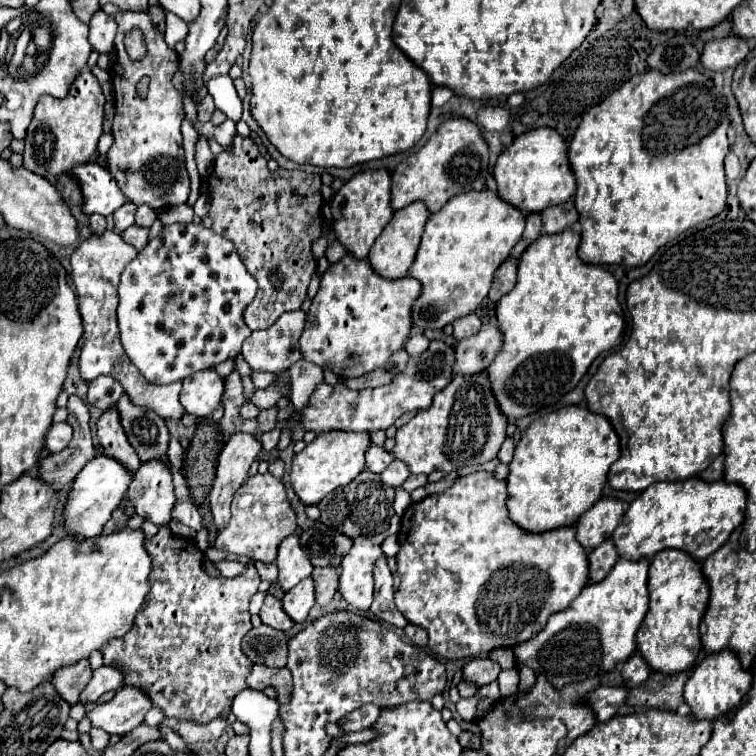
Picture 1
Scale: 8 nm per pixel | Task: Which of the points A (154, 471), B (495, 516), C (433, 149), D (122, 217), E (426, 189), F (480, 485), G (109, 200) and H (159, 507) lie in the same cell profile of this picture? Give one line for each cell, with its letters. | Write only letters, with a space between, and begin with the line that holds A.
A H
B F
C E
D
G

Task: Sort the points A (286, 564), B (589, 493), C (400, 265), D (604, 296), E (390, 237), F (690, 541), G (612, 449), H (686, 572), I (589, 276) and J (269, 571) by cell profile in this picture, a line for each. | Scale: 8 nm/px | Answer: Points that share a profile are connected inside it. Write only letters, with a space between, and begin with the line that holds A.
A
B G
C E
D I
F
H
J

